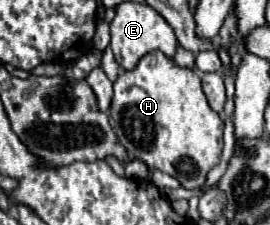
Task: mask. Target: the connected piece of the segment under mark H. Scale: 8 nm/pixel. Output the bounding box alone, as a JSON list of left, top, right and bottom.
[110,51,224,189]

